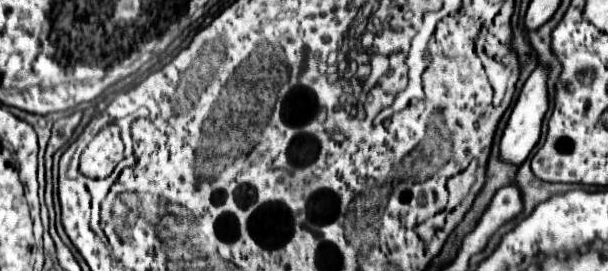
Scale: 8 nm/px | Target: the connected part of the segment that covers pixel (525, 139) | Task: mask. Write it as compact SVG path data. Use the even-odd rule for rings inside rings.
M537 66L533 70L533 74L527 78L527 82L525 82L525 86L523 86L523 90L513 106L513 112L511 112L509 122L505 126L503 138L501 138L501 160L511 162L511 164L523 164L523 160L529 156L529 152L537 144L539 134L541 134L541 122L543 122L543 116L549 108L547 74L549 74L549 70L545 66Z

